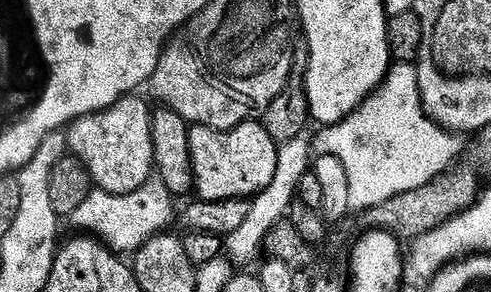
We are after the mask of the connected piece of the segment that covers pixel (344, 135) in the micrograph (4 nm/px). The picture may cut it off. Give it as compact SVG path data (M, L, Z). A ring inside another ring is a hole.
M397 62L390 67L381 87L368 96L361 105L345 116L337 124L322 127L319 132L319 144L323 146L324 155L339 158L343 170L347 172L347 194L350 209L364 210L373 208L387 198L395 198L404 192L417 192L423 186L442 174L448 173L453 159L461 152L461 144L454 133L441 128L425 116L417 92L415 68L409 62Z

